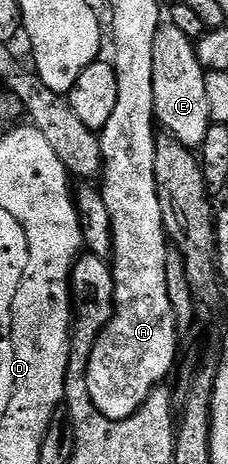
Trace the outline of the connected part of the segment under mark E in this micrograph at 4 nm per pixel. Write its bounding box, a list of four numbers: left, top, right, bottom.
[155,22,210,150]

